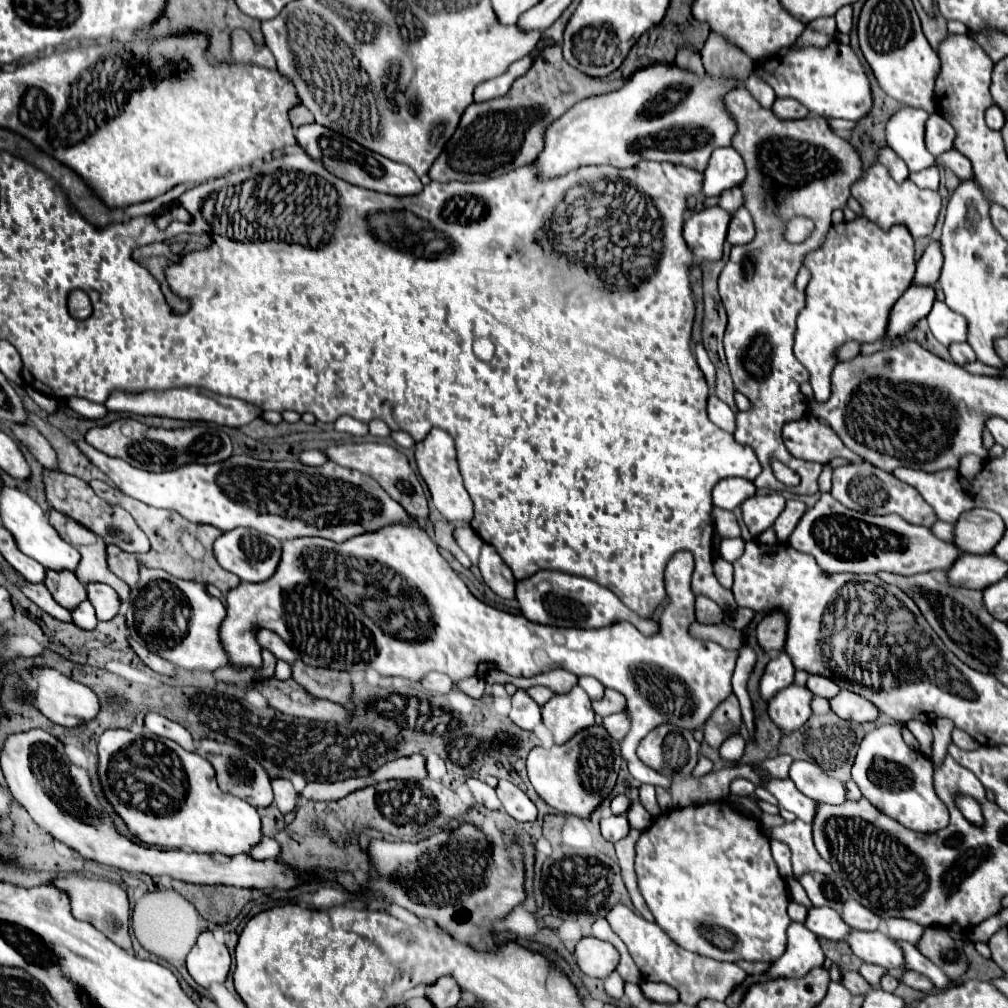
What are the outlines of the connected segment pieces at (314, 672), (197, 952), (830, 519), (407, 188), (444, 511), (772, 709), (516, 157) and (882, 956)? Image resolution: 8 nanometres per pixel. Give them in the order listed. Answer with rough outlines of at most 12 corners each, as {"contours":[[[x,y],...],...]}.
{"contours":[[[293,664],[309,694],[355,710],[349,672]],[[203,930],[187,956],[187,970],[203,988],[225,982],[227,946]],[[831,494],[789,546],[825,574],[947,570],[953,542]],[[313,122],[301,148],[349,184],[411,196],[415,172]],[[433,428],[415,444],[419,474],[447,522],[471,522],[453,438]],[[791,684],[769,702],[769,718],[783,734],[811,716],[813,696]],[[549,46],[505,96],[467,106],[429,170],[481,182],[531,164],[545,126],[613,92]],[[853,930],[849,942],[863,962],[905,966],[901,946],[883,932]]]}

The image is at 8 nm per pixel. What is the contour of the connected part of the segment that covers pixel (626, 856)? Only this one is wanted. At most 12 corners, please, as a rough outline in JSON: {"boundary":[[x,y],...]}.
{"boundary":[[639,830],[615,842],[619,866],[633,906],[645,920],[653,920],[635,880],[633,858]]}

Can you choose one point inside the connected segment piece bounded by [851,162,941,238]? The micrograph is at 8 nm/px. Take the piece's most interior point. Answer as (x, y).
(885, 202)

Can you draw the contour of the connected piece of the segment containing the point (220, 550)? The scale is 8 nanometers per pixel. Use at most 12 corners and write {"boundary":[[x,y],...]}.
{"boundary":[[253,528],[215,540],[217,562],[245,582],[271,578],[281,540]]}

